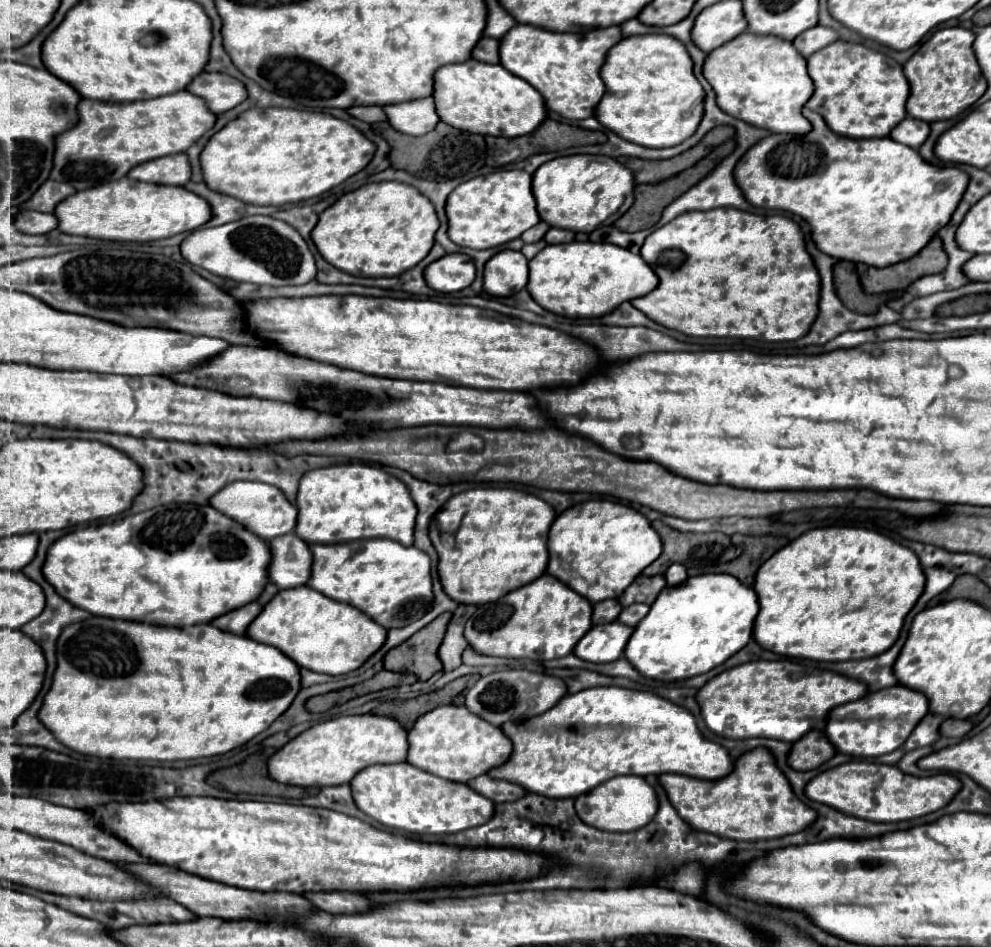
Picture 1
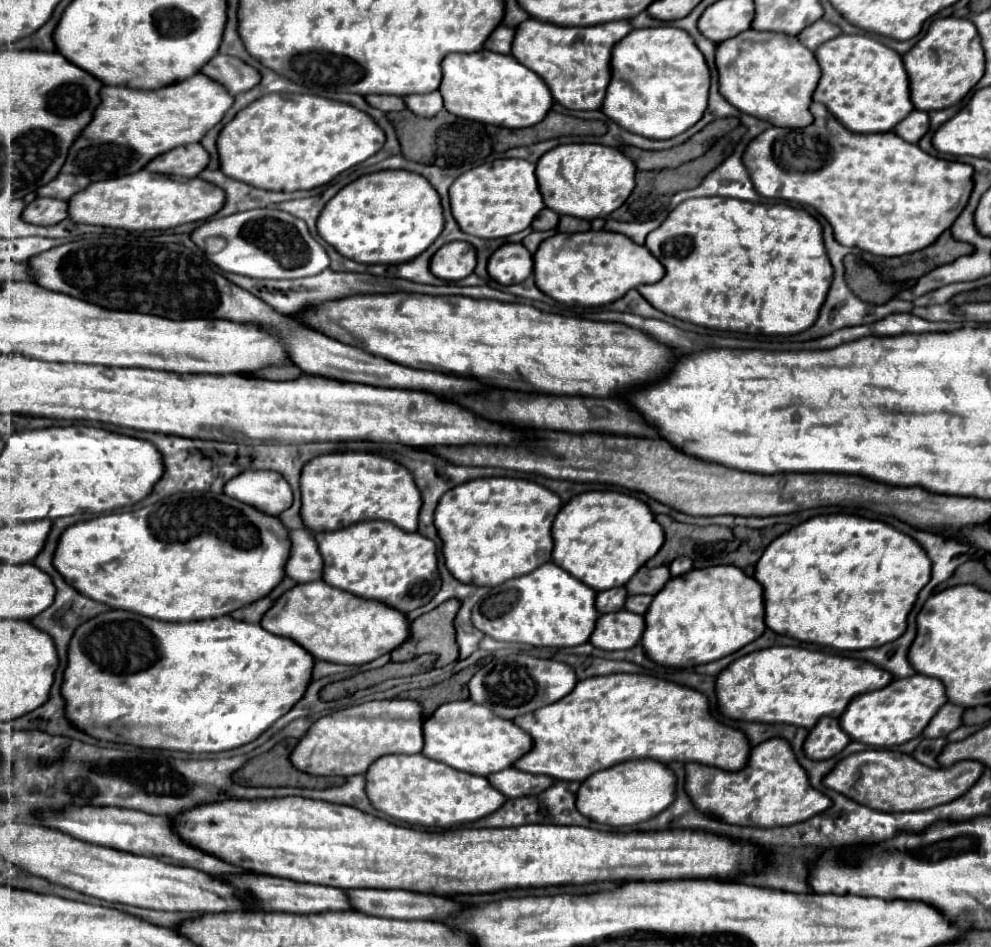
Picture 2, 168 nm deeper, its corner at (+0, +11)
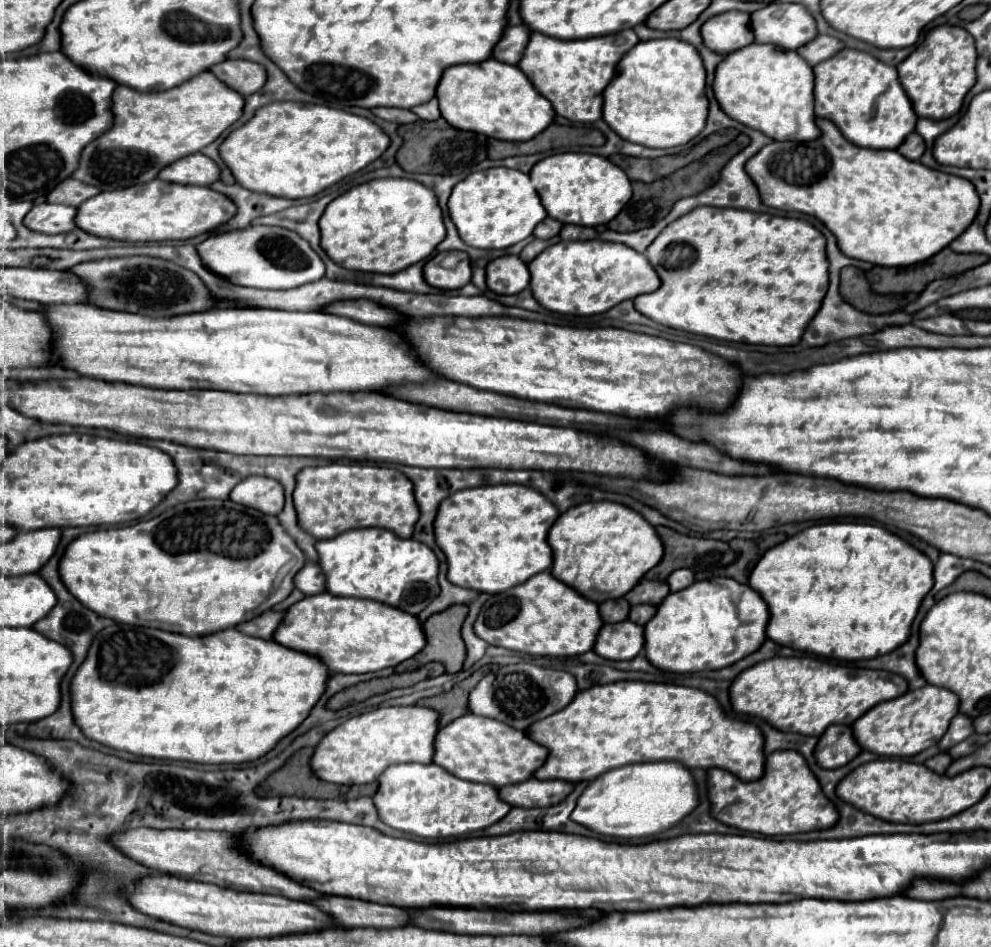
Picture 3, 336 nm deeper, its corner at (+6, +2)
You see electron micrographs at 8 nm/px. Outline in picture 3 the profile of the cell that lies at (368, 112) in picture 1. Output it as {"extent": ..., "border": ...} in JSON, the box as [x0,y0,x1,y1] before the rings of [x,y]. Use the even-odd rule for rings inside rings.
{"extent":[372,108,418,124],"border":[[[372,108],[372,114],[394,124],[410,124],[418,120],[414,112],[404,110],[404,108]]]}

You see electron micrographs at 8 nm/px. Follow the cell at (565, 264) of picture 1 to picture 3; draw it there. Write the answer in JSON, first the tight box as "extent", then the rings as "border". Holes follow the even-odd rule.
{"extent":[530,242,660,316],"border":[[[558,242],[548,246],[530,264],[530,288],[540,306],[560,314],[592,316],[610,310],[622,300],[654,292],[660,286],[656,270],[644,254],[616,242]]]}

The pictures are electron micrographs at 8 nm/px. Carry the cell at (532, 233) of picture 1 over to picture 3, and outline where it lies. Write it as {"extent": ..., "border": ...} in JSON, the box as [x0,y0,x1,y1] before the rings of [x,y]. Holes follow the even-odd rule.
{"extent":[534,218,562,240],"border":[[[544,218],[544,222],[540,222],[540,226],[536,226],[536,230],[534,230],[534,238],[540,238],[540,240],[554,238],[560,232],[560,228],[562,228],[562,224],[556,222],[554,218]]]}

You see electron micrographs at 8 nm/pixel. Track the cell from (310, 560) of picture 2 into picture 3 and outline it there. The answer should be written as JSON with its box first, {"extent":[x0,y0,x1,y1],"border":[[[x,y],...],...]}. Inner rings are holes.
{"extent":[294,562,324,596],"border":[[[306,562],[302,566],[302,570],[294,576],[294,586],[300,592],[304,592],[306,596],[324,592],[322,590],[322,570],[320,570],[320,566],[314,564],[314,562]]]}

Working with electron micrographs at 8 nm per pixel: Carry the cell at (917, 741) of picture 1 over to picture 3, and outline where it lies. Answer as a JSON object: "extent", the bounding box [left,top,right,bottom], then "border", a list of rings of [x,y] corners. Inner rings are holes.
{"extent":[938,714,974,752],"border":[[[956,714],[956,718],[952,718],[952,722],[950,722],[946,734],[944,734],[944,738],[940,738],[938,748],[940,748],[942,752],[946,752],[946,750],[952,748],[954,744],[966,740],[972,732],[974,732],[974,730],[972,730],[972,718],[968,718],[966,714]]]}

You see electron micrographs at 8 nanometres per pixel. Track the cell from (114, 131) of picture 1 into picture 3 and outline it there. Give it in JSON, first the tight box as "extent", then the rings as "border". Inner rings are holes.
{"extent":[72,72,244,190],"border":[[[202,72],[182,86],[164,92],[138,92],[128,86],[116,86],[110,104],[114,122],[110,130],[82,150],[72,178],[100,190],[120,190],[154,180],[164,166],[214,142],[242,116],[242,108],[244,98],[210,72]]]}

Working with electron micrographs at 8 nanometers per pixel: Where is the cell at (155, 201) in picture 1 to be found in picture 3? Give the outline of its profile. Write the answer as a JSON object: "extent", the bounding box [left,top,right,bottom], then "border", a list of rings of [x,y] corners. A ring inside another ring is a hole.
{"extent":[76,178,234,242],"border":[[[154,178],[146,184],[128,186],[114,192],[100,192],[98,196],[82,202],[76,212],[76,226],[88,234],[100,238],[124,240],[124,242],[166,242],[186,240],[202,232],[208,232],[234,216],[234,202],[210,188],[184,186]]]}

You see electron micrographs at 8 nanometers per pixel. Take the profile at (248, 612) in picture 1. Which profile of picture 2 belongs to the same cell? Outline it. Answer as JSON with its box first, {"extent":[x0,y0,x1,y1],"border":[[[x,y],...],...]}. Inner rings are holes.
{"extent":[230,597,272,623],"border":[[[264,597],[264,599],[258,599],[256,603],[252,603],[252,605],[246,605],[246,607],[238,609],[238,611],[230,613],[230,617],[238,619],[238,621],[246,621],[246,623],[260,623],[260,619],[270,609],[270,605],[272,605],[272,599]]]}

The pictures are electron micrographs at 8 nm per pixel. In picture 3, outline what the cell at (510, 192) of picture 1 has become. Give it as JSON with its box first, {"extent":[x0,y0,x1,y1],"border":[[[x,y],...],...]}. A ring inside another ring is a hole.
{"extent":[448,168,546,248],"border":[[[492,168],[470,174],[454,186],[448,210],[460,238],[472,248],[508,248],[532,236],[534,226],[546,218],[546,210],[536,196],[530,176],[512,168]]]}

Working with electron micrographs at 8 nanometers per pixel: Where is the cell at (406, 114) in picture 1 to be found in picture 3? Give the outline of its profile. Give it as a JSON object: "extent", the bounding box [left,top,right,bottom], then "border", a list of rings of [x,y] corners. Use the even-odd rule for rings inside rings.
{"extent":[412,98,440,120],"border":[[[432,98],[430,102],[426,104],[420,104],[420,106],[414,106],[412,112],[422,118],[422,120],[438,120],[440,118],[440,110],[438,110],[438,100]]]}

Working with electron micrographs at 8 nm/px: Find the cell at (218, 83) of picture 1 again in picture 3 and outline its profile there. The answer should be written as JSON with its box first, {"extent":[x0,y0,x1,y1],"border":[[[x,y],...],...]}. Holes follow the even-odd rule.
{"extent":[210,60,266,98],"border":[[[224,60],[212,66],[210,72],[238,94],[244,94],[244,98],[258,92],[266,84],[266,70],[248,60]]]}

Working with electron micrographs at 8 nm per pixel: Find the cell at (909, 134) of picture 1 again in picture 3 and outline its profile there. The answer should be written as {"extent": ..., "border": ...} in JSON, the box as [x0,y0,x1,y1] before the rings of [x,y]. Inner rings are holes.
{"extent":[898,132,924,160],"border":[[[918,132],[908,134],[906,140],[900,144],[898,152],[902,156],[906,156],[908,160],[918,160],[922,156],[922,152],[924,152],[924,140],[922,140],[922,136]]]}

